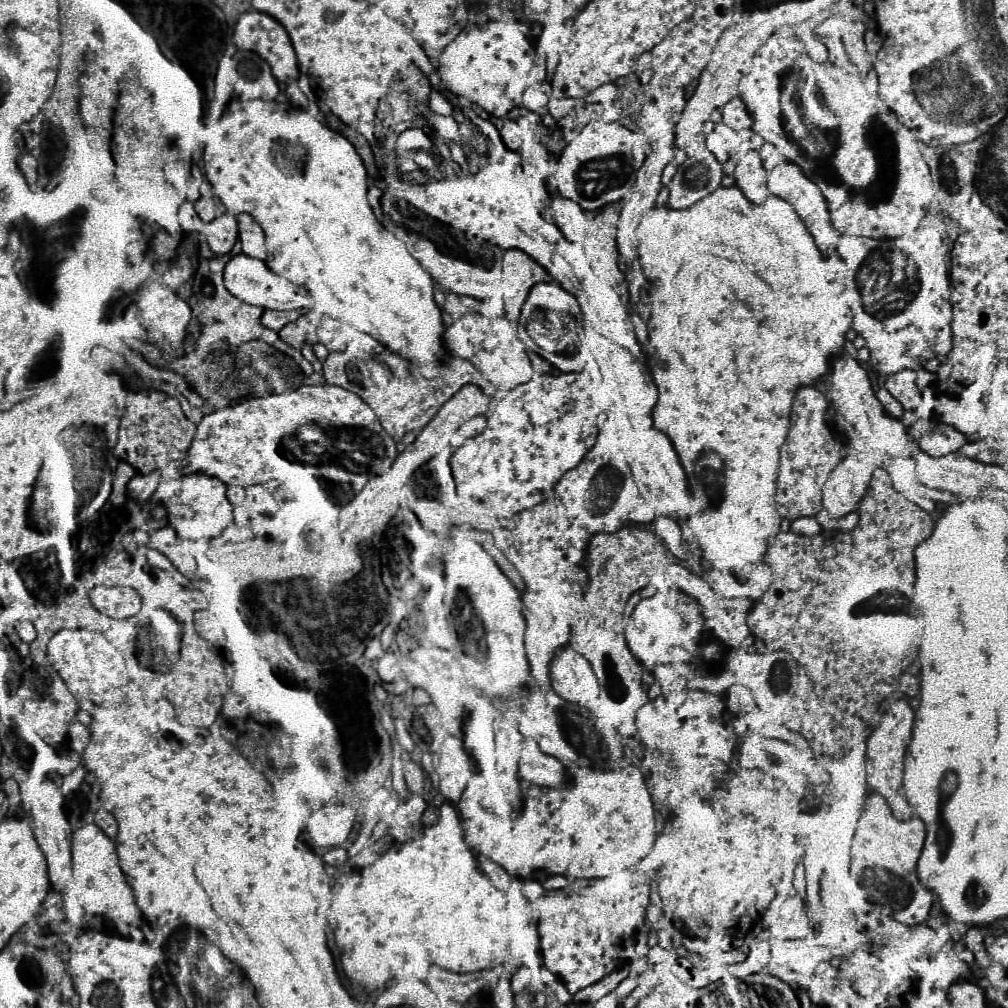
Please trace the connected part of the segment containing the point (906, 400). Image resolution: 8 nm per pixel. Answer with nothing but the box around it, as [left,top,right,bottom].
[885,369,919,411]

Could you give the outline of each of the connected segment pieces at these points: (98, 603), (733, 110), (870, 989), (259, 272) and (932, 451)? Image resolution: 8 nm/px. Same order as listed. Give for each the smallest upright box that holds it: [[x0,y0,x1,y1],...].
[[89,587,141,617],[721,97,747,125],[853,975,877,997],[223,255,313,311],[919,425,967,457]]

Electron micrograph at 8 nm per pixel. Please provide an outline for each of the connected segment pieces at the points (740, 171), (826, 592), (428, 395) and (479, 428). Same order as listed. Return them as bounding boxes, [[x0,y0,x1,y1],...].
[[733,151,769,205],[747,469,937,753],[321,351,497,441],[459,415,487,439]]

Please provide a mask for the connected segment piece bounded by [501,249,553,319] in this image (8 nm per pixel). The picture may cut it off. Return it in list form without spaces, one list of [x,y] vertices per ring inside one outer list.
[[[509,249],[503,257],[503,299],[509,319],[517,319],[519,311],[537,283],[551,283],[551,275],[545,267],[535,263],[527,253]]]

